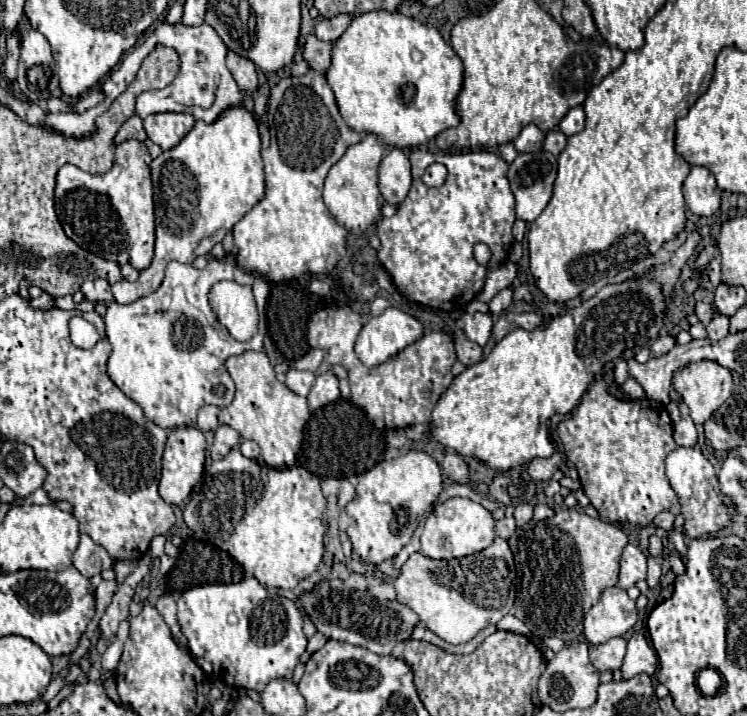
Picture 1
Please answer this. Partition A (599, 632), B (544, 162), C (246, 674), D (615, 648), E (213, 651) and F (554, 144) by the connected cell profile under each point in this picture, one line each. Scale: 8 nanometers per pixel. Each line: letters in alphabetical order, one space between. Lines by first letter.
A
B
C E
D
F

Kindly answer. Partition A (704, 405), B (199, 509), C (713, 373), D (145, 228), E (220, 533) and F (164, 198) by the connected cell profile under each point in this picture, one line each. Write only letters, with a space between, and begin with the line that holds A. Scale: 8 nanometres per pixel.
A C
B E
D
F

